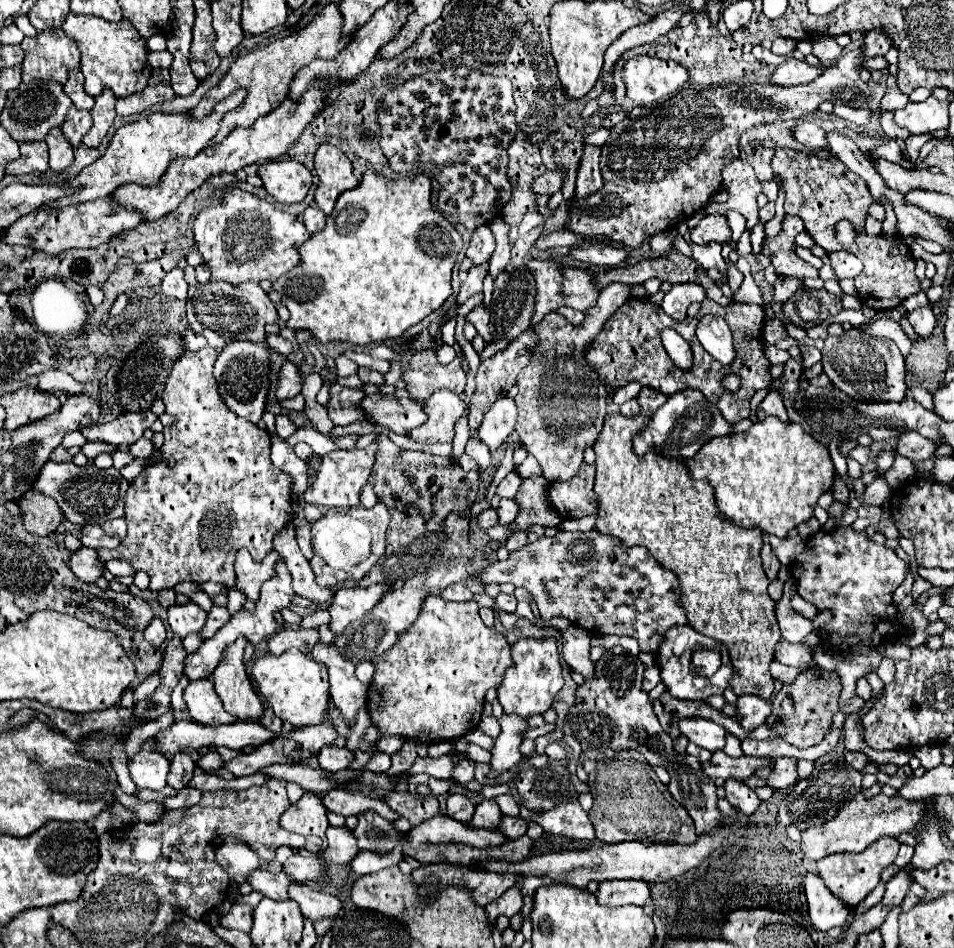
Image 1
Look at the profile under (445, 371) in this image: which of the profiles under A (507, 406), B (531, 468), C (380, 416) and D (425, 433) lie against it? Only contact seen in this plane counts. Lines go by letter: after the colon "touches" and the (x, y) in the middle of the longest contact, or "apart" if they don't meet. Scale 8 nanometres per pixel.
A: apart
B: apart
C: touches (417, 400)
D: touches (444, 389)

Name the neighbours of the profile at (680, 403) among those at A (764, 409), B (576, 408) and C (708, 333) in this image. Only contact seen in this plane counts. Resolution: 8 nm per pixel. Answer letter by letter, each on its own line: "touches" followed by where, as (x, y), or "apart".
A: apart
B: apart
C: apart

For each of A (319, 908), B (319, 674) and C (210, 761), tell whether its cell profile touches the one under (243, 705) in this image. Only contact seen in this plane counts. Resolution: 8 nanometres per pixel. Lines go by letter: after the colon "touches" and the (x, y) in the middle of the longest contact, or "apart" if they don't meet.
A: apart
B: touches (254, 685)
C: apart

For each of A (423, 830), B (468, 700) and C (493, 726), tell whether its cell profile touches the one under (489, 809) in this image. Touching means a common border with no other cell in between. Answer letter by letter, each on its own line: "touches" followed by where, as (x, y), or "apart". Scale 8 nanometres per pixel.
A: touches (480, 828)
B: apart
C: apart

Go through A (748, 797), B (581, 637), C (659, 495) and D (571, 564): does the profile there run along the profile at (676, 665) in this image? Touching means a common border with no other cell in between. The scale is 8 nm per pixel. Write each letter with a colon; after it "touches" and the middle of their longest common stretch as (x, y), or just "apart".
A: apart
B: apart
C: touches (720, 643)
D: touches (666, 632)

